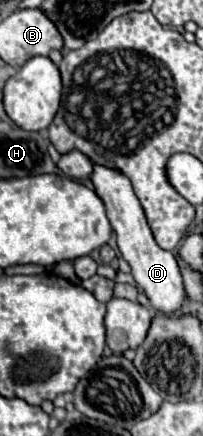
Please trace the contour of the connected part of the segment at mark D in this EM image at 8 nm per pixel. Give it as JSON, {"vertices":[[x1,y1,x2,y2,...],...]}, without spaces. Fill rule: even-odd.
{"vertices":[[94,166,92,172,92,184,96,188,96,194,100,196,100,200,104,202,106,208,106,216,112,224,112,230,116,234,116,242,118,242,118,250,122,254,122,258,130,264,130,274,134,276,136,284,144,290,150,306,154,308,154,312,164,314,164,316,172,316,176,310,182,308,184,300,186,300,186,290,184,290,184,282,180,276,180,268,178,262,174,258,172,252,162,250,152,232,150,226,146,222,144,210,132,190,130,180,118,172,118,170,110,170,104,166]]}

